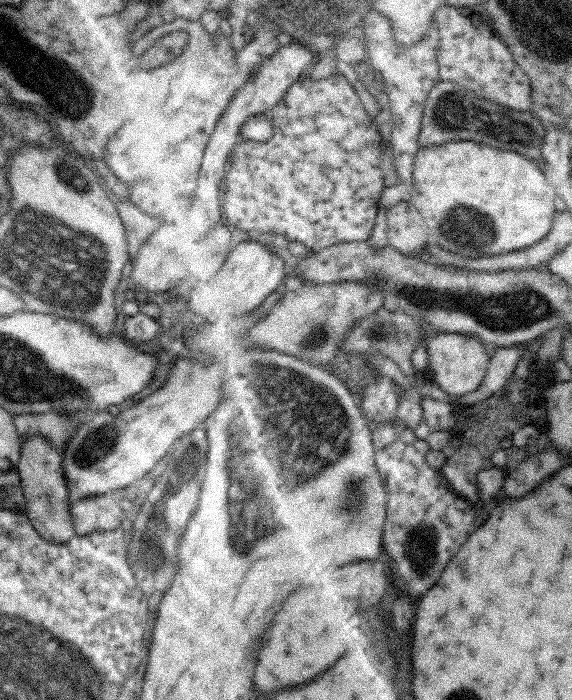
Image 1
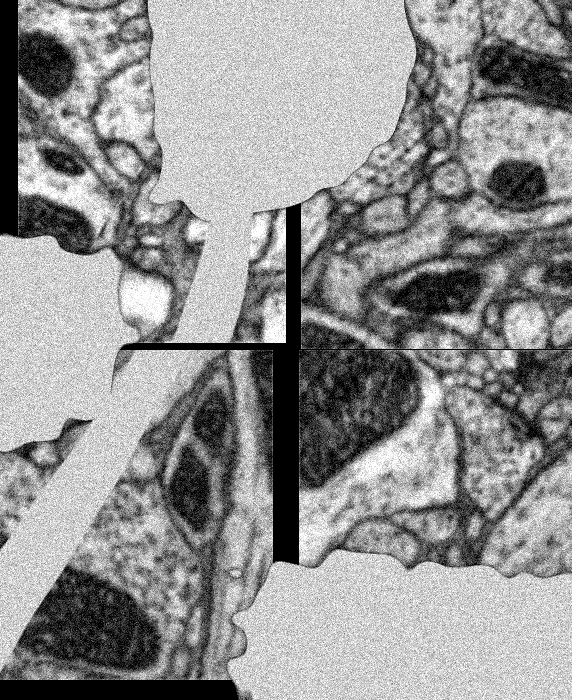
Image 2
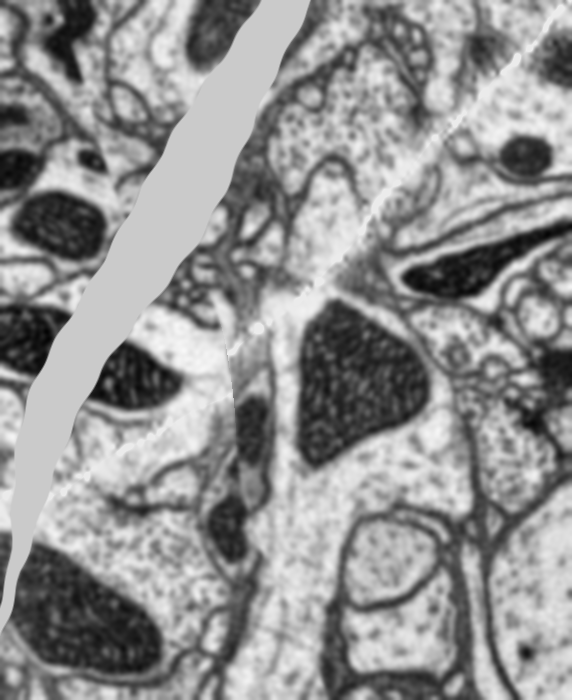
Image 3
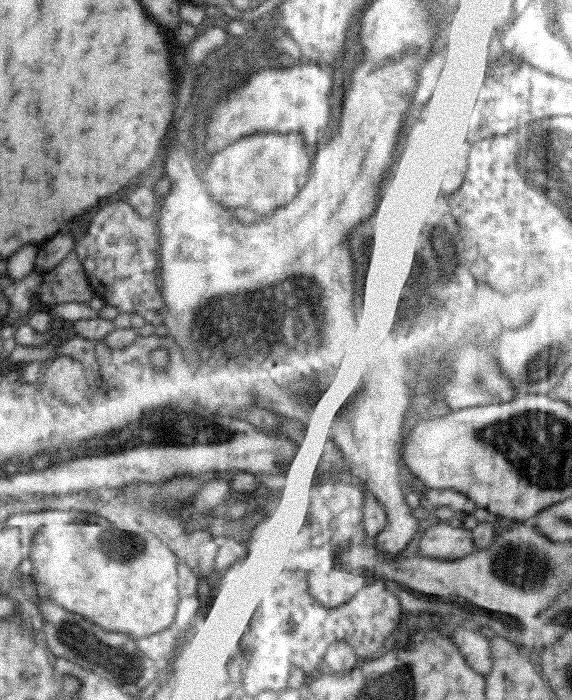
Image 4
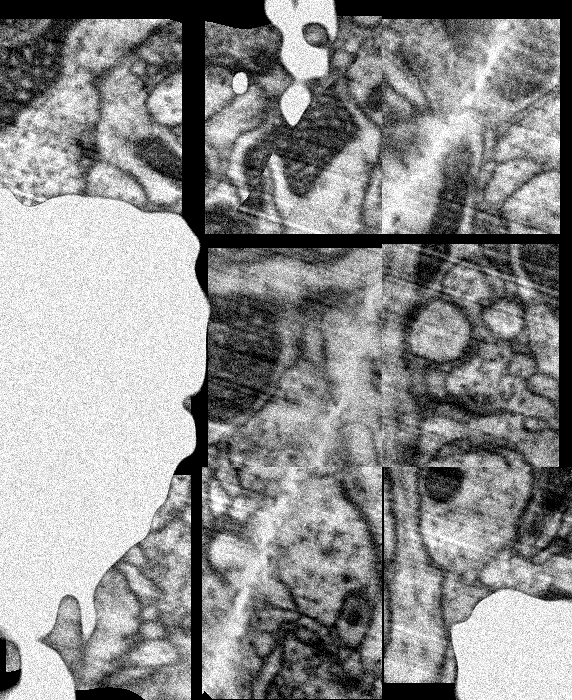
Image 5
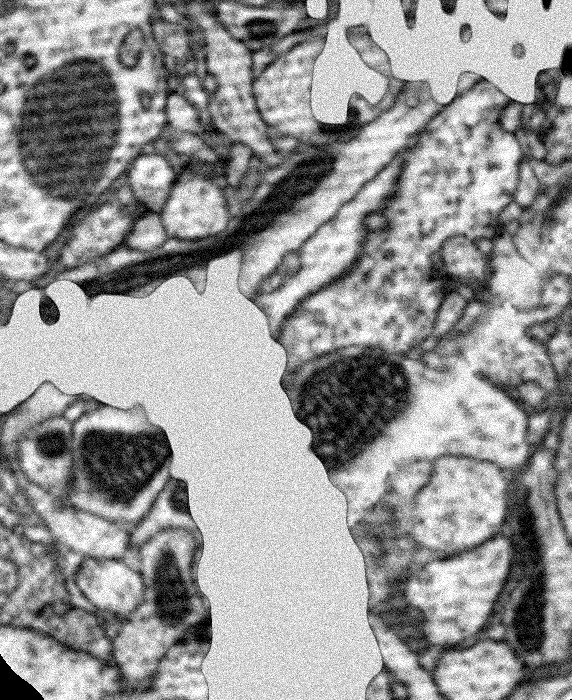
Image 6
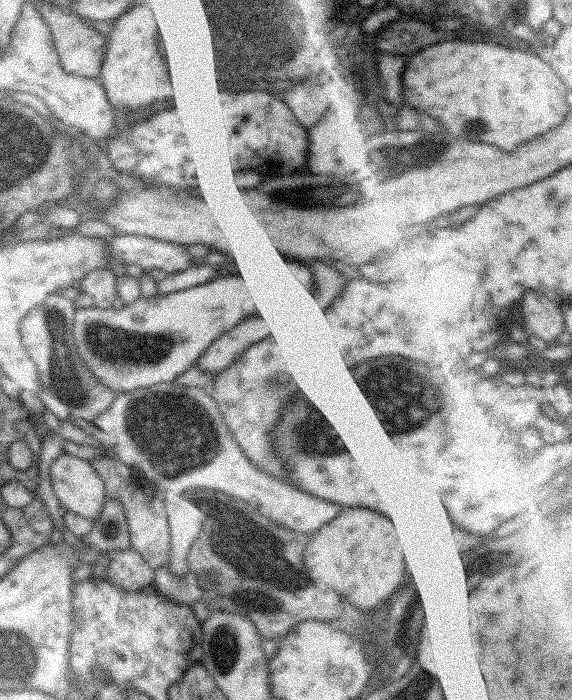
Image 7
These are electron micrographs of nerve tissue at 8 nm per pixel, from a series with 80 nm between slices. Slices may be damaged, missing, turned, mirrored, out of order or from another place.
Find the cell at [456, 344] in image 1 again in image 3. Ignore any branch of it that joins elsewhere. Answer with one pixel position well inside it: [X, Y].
[539, 315]

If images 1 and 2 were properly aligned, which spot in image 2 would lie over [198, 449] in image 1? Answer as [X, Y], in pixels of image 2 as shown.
[225, 386]

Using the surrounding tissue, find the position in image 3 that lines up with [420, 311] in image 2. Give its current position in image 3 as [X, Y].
[442, 292]

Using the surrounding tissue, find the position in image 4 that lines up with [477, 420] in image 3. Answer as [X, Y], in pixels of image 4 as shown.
[152, 294]

